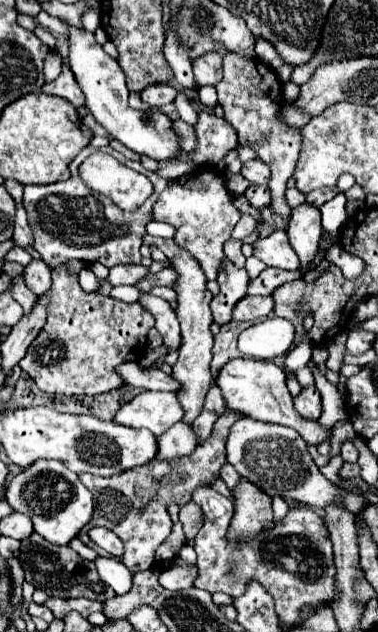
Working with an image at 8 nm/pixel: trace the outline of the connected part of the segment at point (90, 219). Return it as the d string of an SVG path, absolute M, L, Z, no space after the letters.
M85 147L69 165L71 177L67 181L59 181L53 185L25 185L25 197L23 205L29 217L29 227L35 237L35 251L45 259L47 265L57 267L61 263L67 263L71 259L83 261L83 263L103 263L107 269L115 265L141 265L141 253L139 247L143 245L143 237L147 235L145 227L151 221L151 209L157 201L157 195L167 187L169 179L161 179L157 173L151 173L143 169L139 163L125 159L121 153L117 153L113 147L105 147L103 151L113 155L119 163L131 167L137 173L143 173L151 179L155 185L155 195L149 197L137 211L127 213L121 211L111 199L105 195L93 193L79 177L79 165L83 159L93 155L95 147Z

